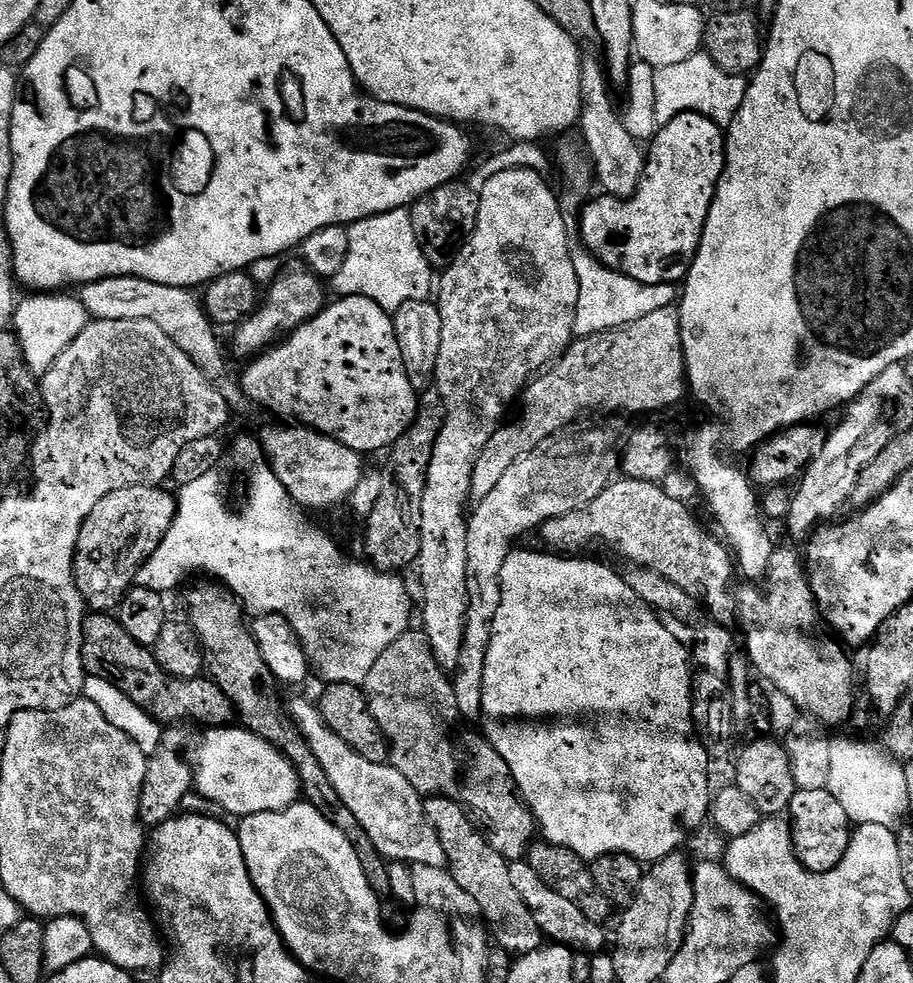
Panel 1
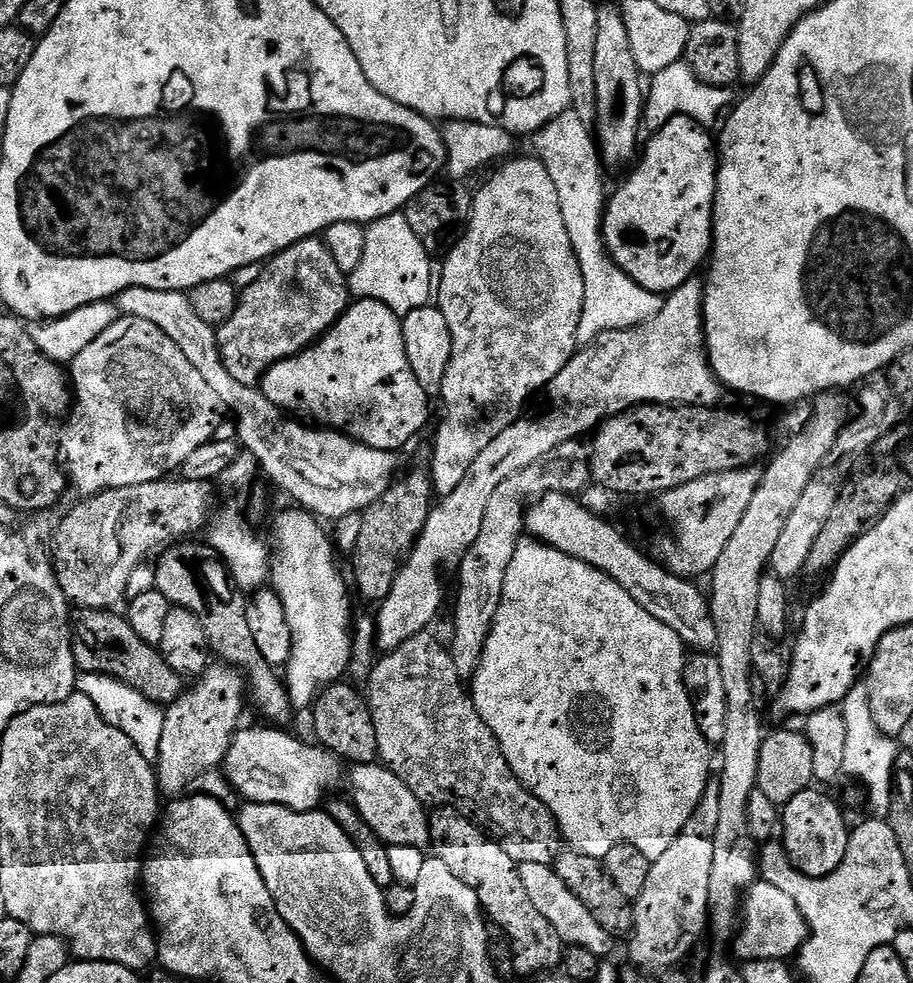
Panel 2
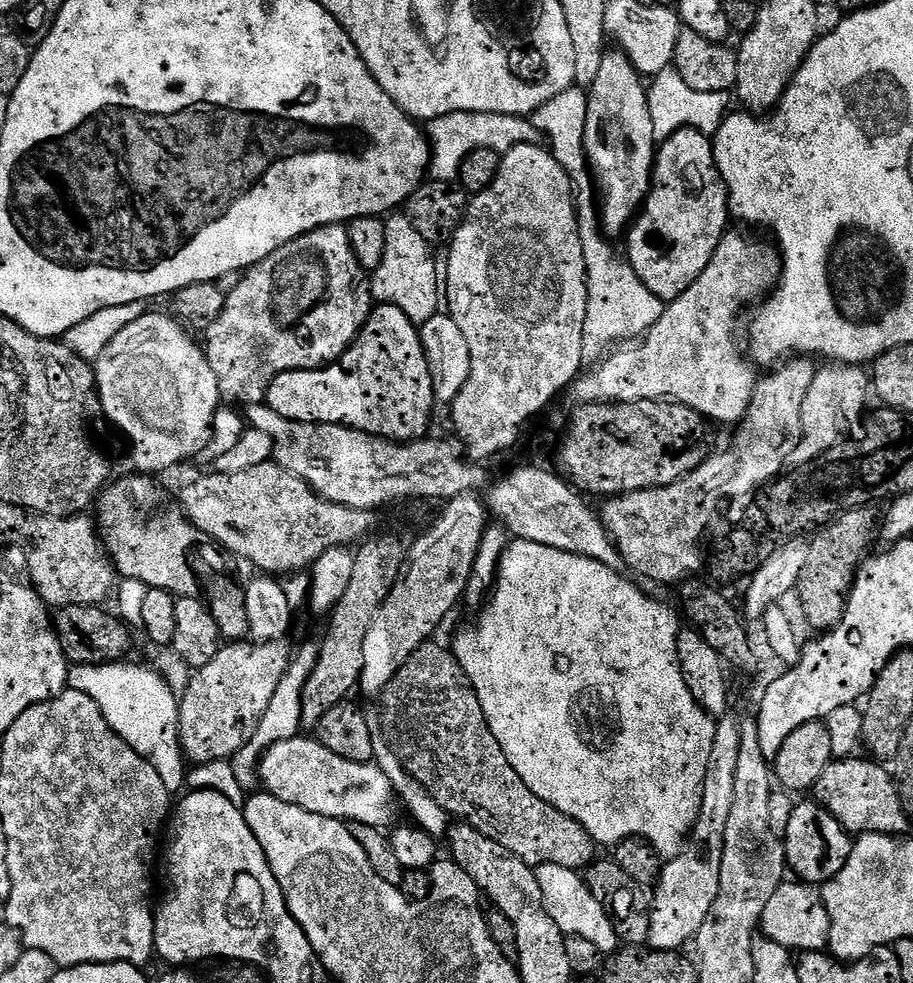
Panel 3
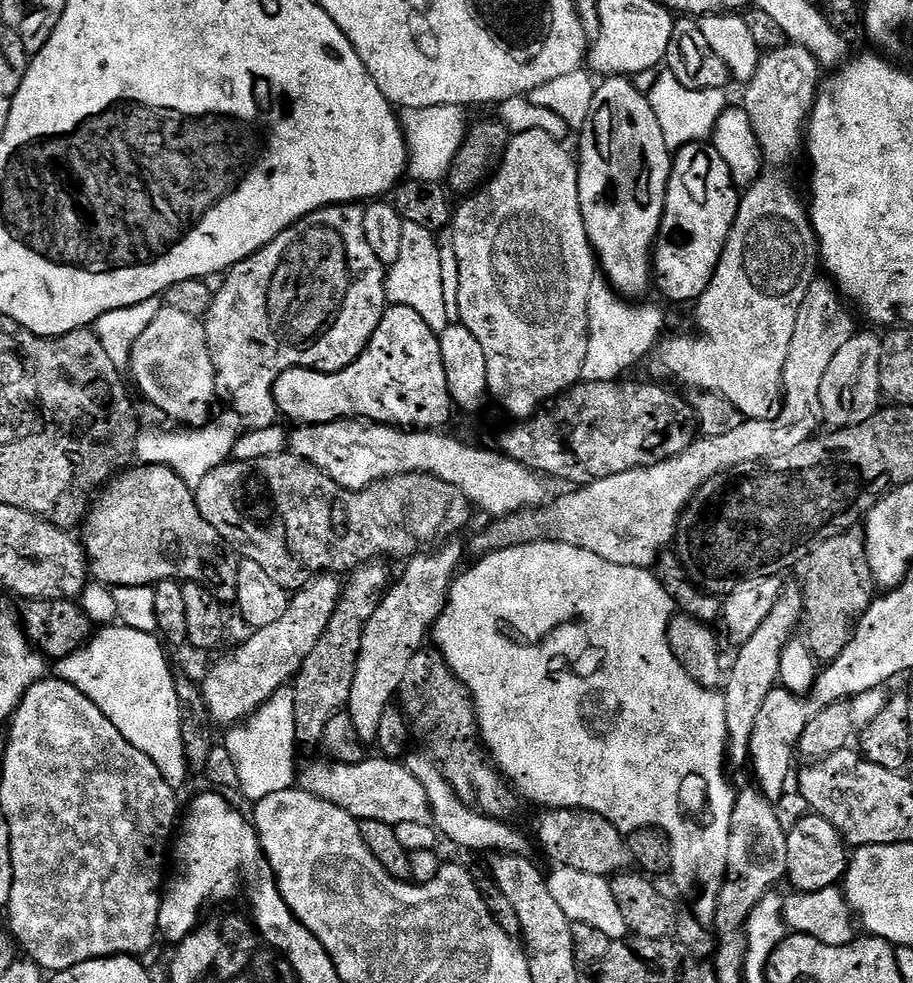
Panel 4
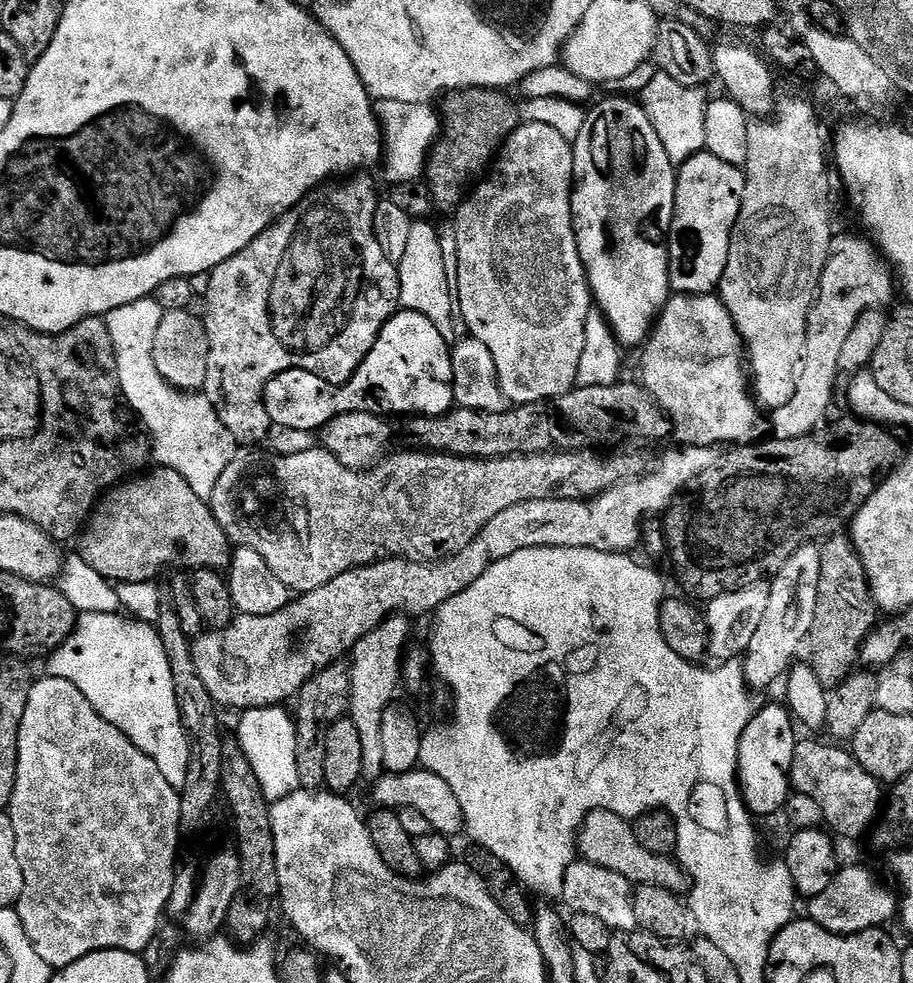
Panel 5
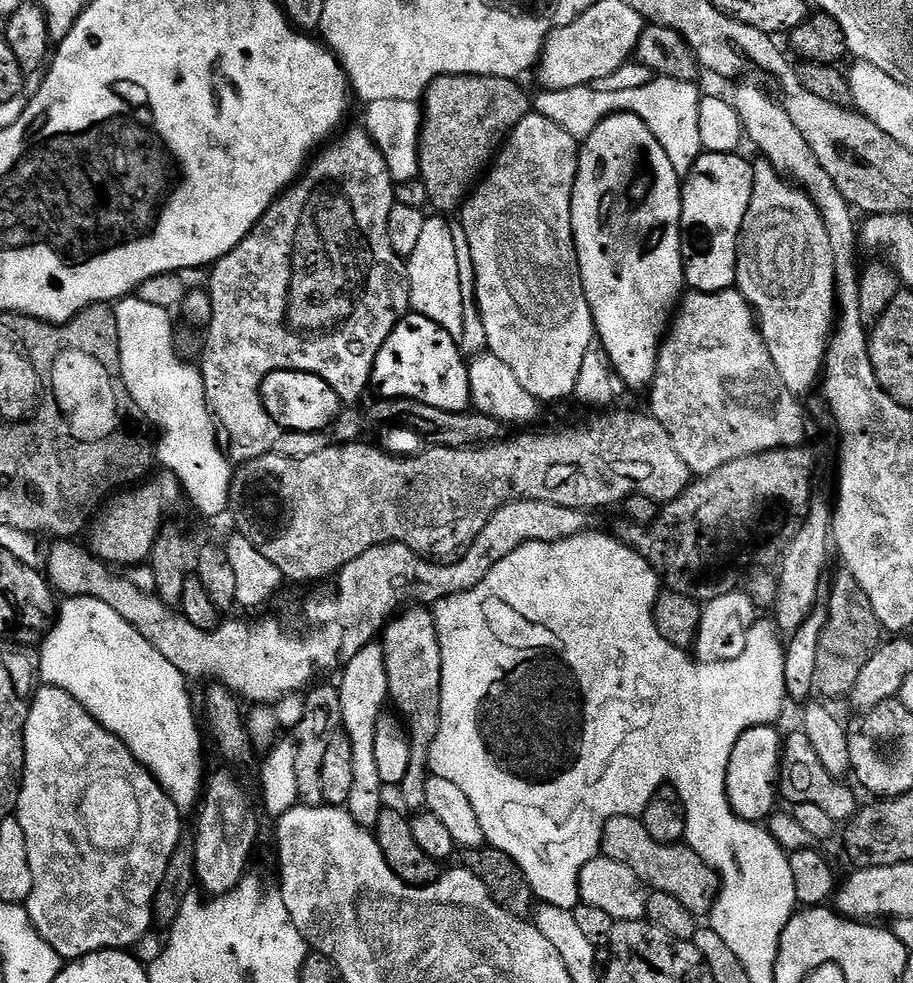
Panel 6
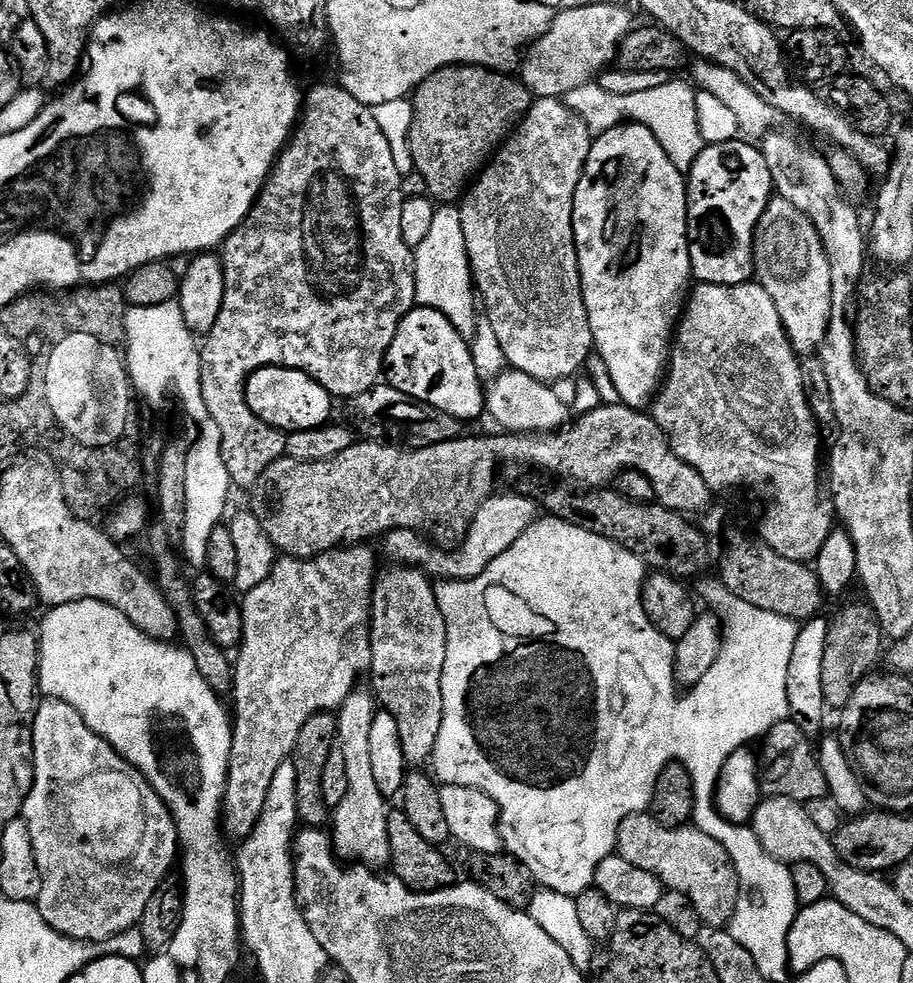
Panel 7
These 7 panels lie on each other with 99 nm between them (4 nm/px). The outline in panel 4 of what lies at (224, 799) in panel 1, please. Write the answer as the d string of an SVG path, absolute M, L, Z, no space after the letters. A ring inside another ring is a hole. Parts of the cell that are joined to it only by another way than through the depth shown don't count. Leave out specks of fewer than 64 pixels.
M366 758L357 764L308 764L303 765L298 776L298 784L303 791L314 794L342 810L346 810L357 820L377 820L393 826L402 822L422 822L432 824L430 798L418 778L403 763L392 758Z

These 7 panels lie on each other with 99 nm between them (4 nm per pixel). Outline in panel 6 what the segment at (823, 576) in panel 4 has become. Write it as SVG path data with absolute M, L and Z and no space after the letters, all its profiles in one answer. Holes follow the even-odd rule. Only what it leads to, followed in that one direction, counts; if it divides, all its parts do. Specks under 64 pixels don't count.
M840 570L833 578L826 603L828 617L818 642L818 670L814 670L815 691L824 696L848 698L851 697L854 682L858 682L858 674L862 674L862 666L866 666L877 648L881 647L882 629L878 614L874 614L874 606L870 606L870 598L866 598L866 590L858 586L858 582L847 570Z

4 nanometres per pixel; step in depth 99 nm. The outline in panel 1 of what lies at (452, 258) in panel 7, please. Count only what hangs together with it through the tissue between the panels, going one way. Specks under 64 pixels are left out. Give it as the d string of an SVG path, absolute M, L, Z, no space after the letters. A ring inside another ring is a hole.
M395 208L393 212L383 212L351 225L346 262L340 273L331 277L330 284L336 287L337 297L370 298L389 314L394 314L406 302L429 299L434 292L434 270L422 254L422 246L418 246L411 211Z

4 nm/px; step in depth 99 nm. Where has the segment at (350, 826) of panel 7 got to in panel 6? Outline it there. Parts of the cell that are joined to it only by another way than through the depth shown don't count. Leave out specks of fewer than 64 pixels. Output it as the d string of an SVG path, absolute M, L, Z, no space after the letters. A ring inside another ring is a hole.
M380 642L367 644L348 664L343 665L344 677L338 681L342 730L350 738L350 747L354 753L354 783L347 802L348 812L362 827L375 829L378 814L386 807L384 792L386 785L378 774L376 755L374 755L374 729L378 727L380 713L385 711L388 699L388 683L384 666L384 645Z

